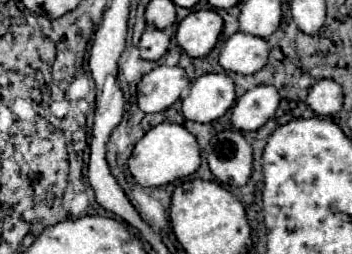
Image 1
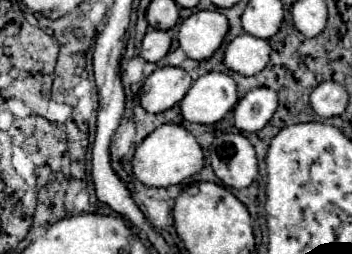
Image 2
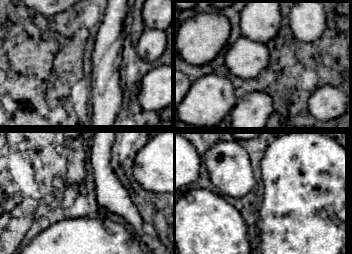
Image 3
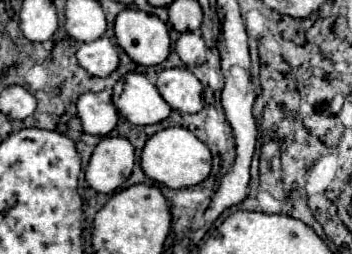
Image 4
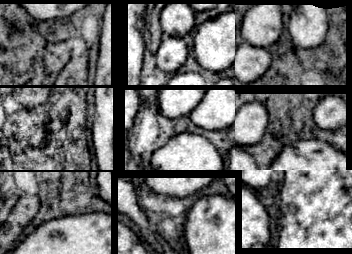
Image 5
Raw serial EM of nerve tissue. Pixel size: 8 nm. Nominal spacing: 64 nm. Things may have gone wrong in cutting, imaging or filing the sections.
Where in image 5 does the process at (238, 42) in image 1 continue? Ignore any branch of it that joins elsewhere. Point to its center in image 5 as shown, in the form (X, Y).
(248, 64)

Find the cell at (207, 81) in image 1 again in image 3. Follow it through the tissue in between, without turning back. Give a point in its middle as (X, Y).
(211, 97)

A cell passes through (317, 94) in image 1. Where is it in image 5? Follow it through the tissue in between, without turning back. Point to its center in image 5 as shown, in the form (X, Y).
(331, 114)

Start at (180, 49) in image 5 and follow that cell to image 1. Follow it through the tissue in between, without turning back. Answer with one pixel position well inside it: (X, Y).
(154, 43)

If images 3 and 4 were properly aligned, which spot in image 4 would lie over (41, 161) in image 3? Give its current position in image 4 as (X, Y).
(307, 156)

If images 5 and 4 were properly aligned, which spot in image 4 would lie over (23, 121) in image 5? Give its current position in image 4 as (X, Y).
(323, 118)

